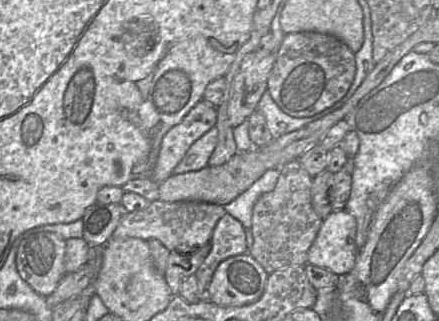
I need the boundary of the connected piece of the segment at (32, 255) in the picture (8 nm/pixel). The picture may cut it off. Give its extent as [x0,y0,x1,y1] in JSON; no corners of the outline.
[16,226,66,298]

